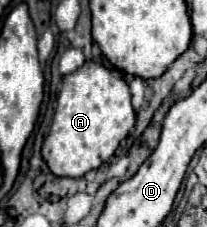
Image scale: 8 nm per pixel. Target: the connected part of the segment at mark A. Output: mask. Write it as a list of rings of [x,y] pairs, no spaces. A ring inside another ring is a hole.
[[[86,60],[76,72],[66,74],[62,78],[62,90],[58,94],[58,104],[56,104],[56,112],[54,112],[54,118],[50,124],[50,132],[42,144],[42,158],[46,160],[52,174],[80,178],[88,170],[96,170],[104,162],[110,160],[110,156],[116,152],[120,140],[124,140],[130,134],[130,130],[134,128],[134,122],[136,122],[136,114],[130,104],[128,84],[122,78],[116,78],[102,64],[98,64],[94,60]]]

